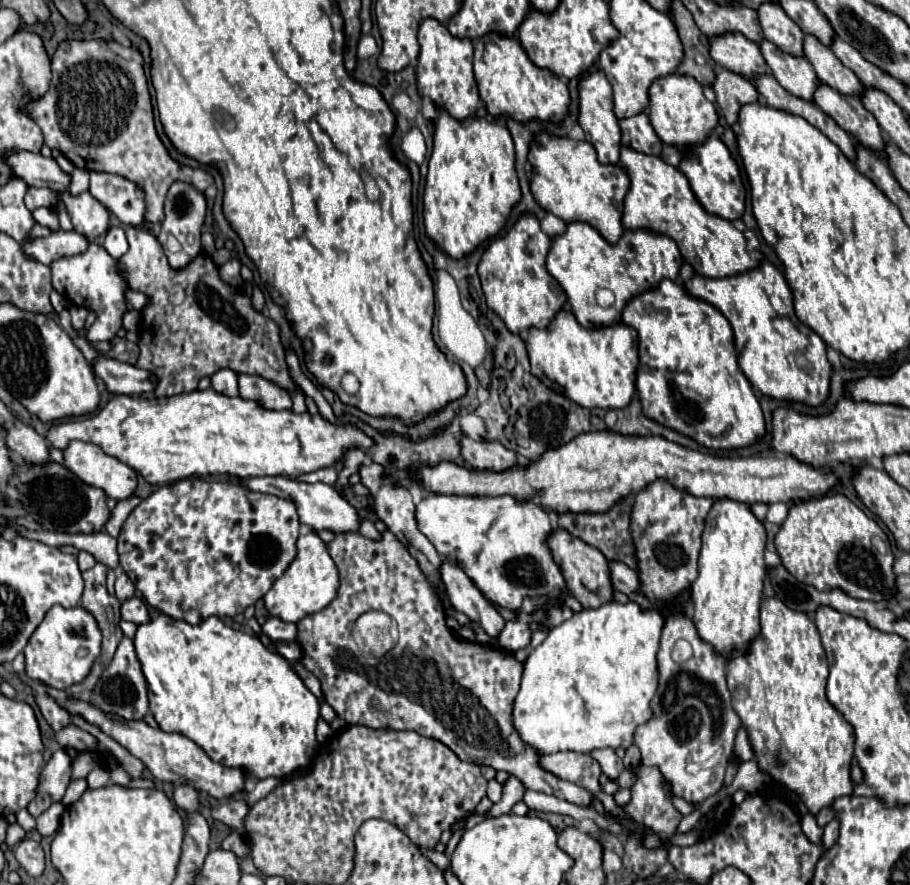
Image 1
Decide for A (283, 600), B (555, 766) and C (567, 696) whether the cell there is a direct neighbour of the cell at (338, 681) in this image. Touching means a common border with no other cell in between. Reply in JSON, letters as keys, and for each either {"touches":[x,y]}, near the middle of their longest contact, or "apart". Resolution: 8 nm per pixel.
{"A":{"touches":[337,588]},"B":{"touches":[564,779]},"C":{"touches":[512,719]}}

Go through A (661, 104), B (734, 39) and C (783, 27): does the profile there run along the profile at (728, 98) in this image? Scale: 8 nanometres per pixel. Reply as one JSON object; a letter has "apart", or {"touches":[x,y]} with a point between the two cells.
{"A":{"touches":[717,108]},"B":{"touches":[734,72]},"C":"apart"}

